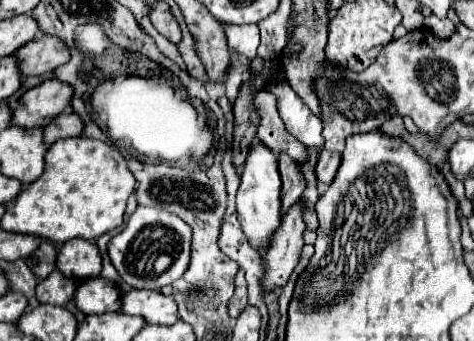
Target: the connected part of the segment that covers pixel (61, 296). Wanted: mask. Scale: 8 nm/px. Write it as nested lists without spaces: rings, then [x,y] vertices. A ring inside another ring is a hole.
[[[54,270],[46,280],[40,280],[36,286],[36,298],[40,304],[66,306],[72,300],[76,290],[76,282],[64,278],[58,270]]]

